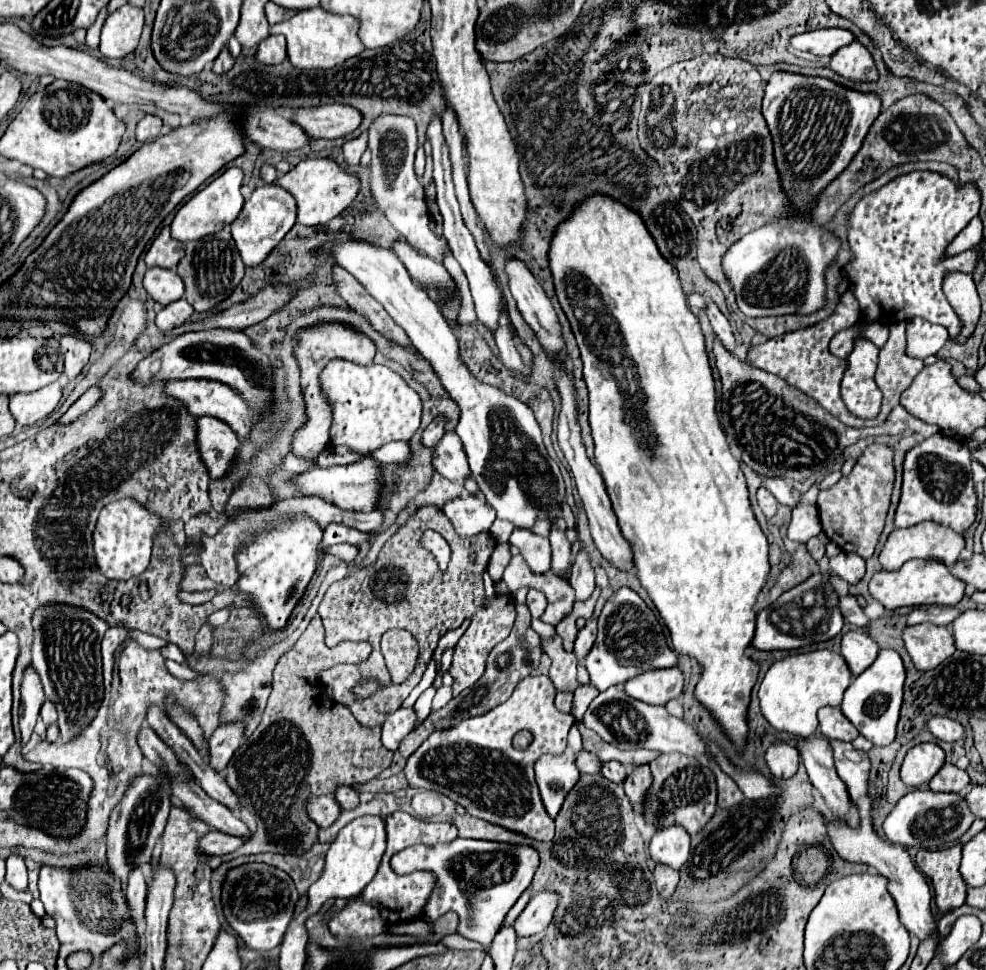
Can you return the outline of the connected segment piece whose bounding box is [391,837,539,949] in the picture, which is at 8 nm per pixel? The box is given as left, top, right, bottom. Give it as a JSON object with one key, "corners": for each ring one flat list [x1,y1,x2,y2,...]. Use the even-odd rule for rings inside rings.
{"corners":[[459,837,449,845,407,847,405,851,393,855,391,867,399,875,426,870,443,877,441,881,437,881,435,893,427,903,423,919,437,919,451,909,459,911,457,933,465,935,467,939,479,941,487,949,491,947,493,937,501,929,507,911,515,905,519,895,531,885,531,879,539,867,539,853,531,845],[455,903,463,903,463,907,455,909]]}

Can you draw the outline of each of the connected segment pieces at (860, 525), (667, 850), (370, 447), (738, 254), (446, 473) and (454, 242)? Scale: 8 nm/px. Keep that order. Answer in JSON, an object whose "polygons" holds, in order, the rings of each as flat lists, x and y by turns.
{"polygons":[[[875,443,865,449,849,477,841,477,831,489,819,493,817,509,823,531,833,543,841,547,841,551,857,553,863,559,869,559,873,555,891,503,893,481,895,481,893,449]],[[665,827,657,831,649,843,649,853,655,863,681,869,689,859,689,835,683,827]],[[333,359,319,375,321,391,331,405,331,447,347,447,367,455,389,441,409,441,421,425,421,397,401,375,385,365,357,365,345,359]],[[803,219,775,221,741,237,723,255,723,271,733,285,741,313,769,317,787,313,813,313,825,305,823,271,835,259,837,237]],[[445,433,443,439,435,445,433,465,439,475,455,483,465,483,471,477,467,467,467,455,463,451,461,439,455,433]],[[433,119,429,129,427,129,427,137,433,145,433,179,435,179,435,185,437,185,437,203,439,203,439,211,443,215,443,235,445,239,449,241,449,247,453,251,453,257,459,261,461,269,465,271,467,279,469,279,469,285,471,285,471,293,473,293,473,301,475,301,475,313,477,313,477,319,495,335,495,331,499,329,499,319,501,315,509,315,505,309,503,309,503,303,501,303,501,287,497,285,487,261,481,257,477,245,475,245,475,237,471,235,471,231,467,229,463,217,461,217,461,211,459,211,459,203,457,203,457,197,455,197,455,189,453,189,453,181,451,181,451,163,449,163,449,151,447,151,447,145,445,145,445,139,443,139,443,133,441,133,441,121,439,119]]]}

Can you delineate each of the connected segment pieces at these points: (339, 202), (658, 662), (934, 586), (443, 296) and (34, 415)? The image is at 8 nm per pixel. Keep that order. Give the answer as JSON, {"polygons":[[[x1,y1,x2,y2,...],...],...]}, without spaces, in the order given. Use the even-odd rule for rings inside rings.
{"polygons":[[[305,159,299,165,295,165,289,173,279,175,275,179,275,185,289,191,297,201,297,223,301,225,325,225,335,215,345,211,351,201,357,195,359,181,351,177,347,171,343,171,335,161,331,159]],[[621,587,605,603,599,615,599,633,593,649,585,659,585,667,591,675,591,683,605,691,611,685,625,683,649,667,673,667,677,653,673,653,663,637,661,623,655,613,643,603,643,599,629,587]],[[911,559,895,573,875,573,869,581,869,591,885,609,897,609,905,605,957,605,963,597,965,583,955,579,949,569,939,561]],[[393,241,391,251,403,261,405,269,409,271,415,285,419,285,437,305,445,305,453,301,457,293,457,285,449,271,443,267,443,263,433,261,427,255,421,255,405,241]],[[55,381,35,393,11,395,11,413,19,427,33,425,53,413,61,399,61,385]]]}

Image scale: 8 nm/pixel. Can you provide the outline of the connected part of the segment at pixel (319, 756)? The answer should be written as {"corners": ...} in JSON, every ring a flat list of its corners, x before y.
{"corners":[[315,615,307,631,299,637,299,641,293,645,289,653,285,653,273,673,273,691,263,715,261,725,255,729,255,733,249,737,247,743,243,743,235,755,231,757,227,765,227,785,235,791,241,805,249,809,257,819,257,833,253,835,247,845,243,845,239,851,222,856,213,856,209,859,212,870,217,869,223,862,235,859,245,853,295,853,301,855,307,851,313,841,317,839,319,827,311,823,311,817,307,815,307,799,319,797,319,795,335,795,337,787,341,785,359,785,367,783,369,779,377,777,383,769,391,765,393,751,385,749,379,735,381,729,369,729,363,727,345,705,333,703,327,693,323,691,319,673,323,669,331,668,339,663,361,663,368,659,372,651,367,642,343,641,334,648,325,645,325,631,321,617]]}

